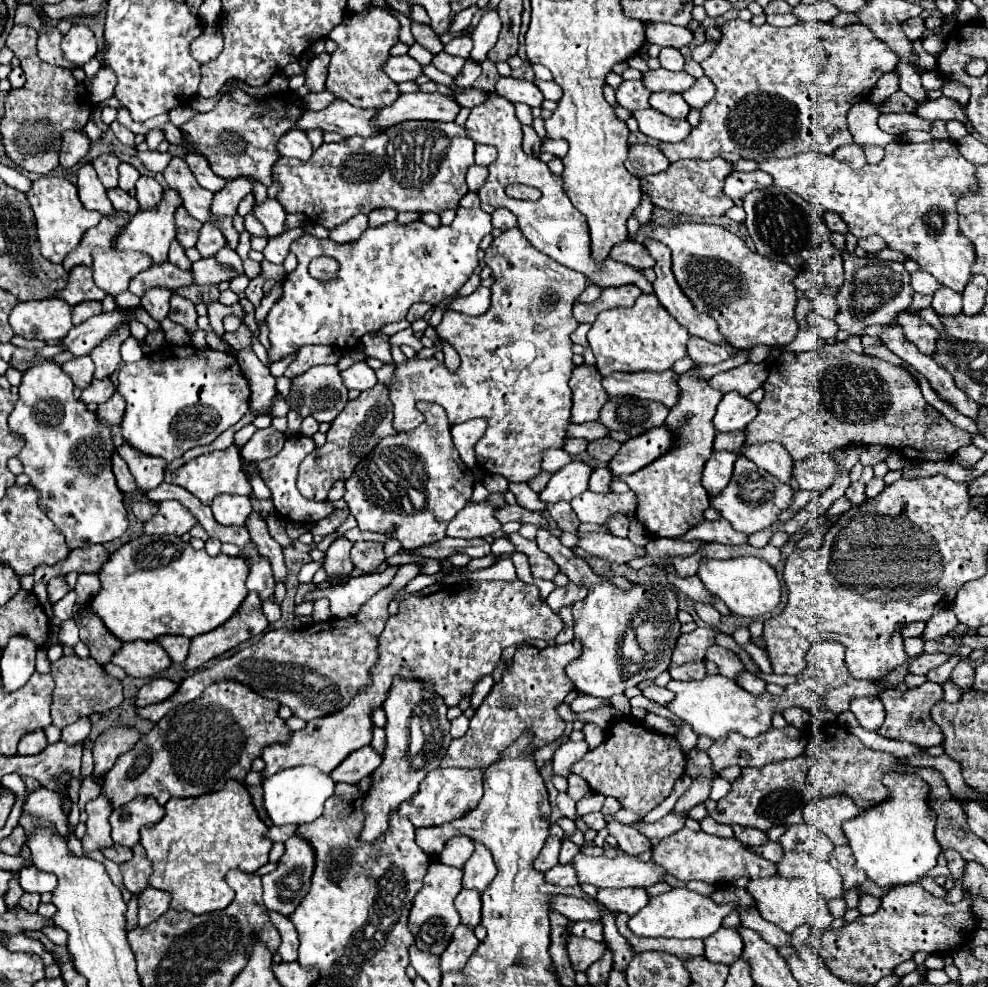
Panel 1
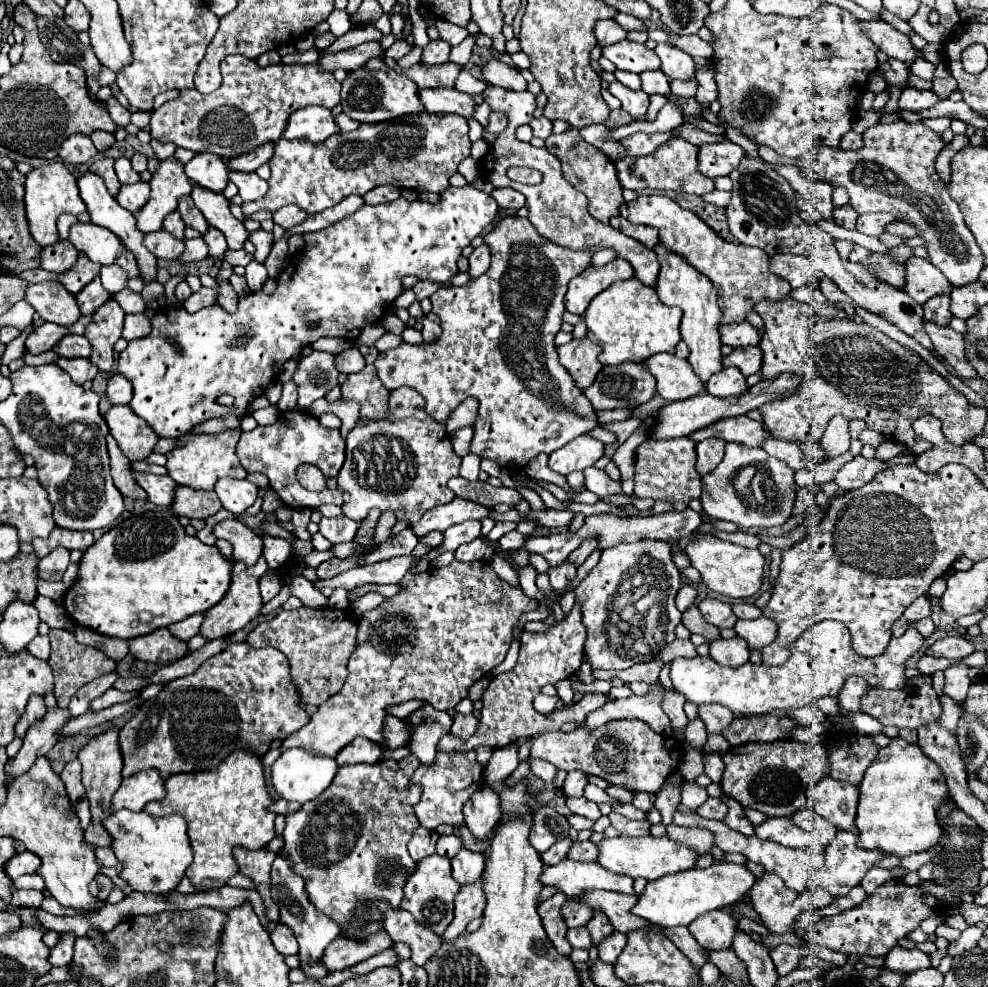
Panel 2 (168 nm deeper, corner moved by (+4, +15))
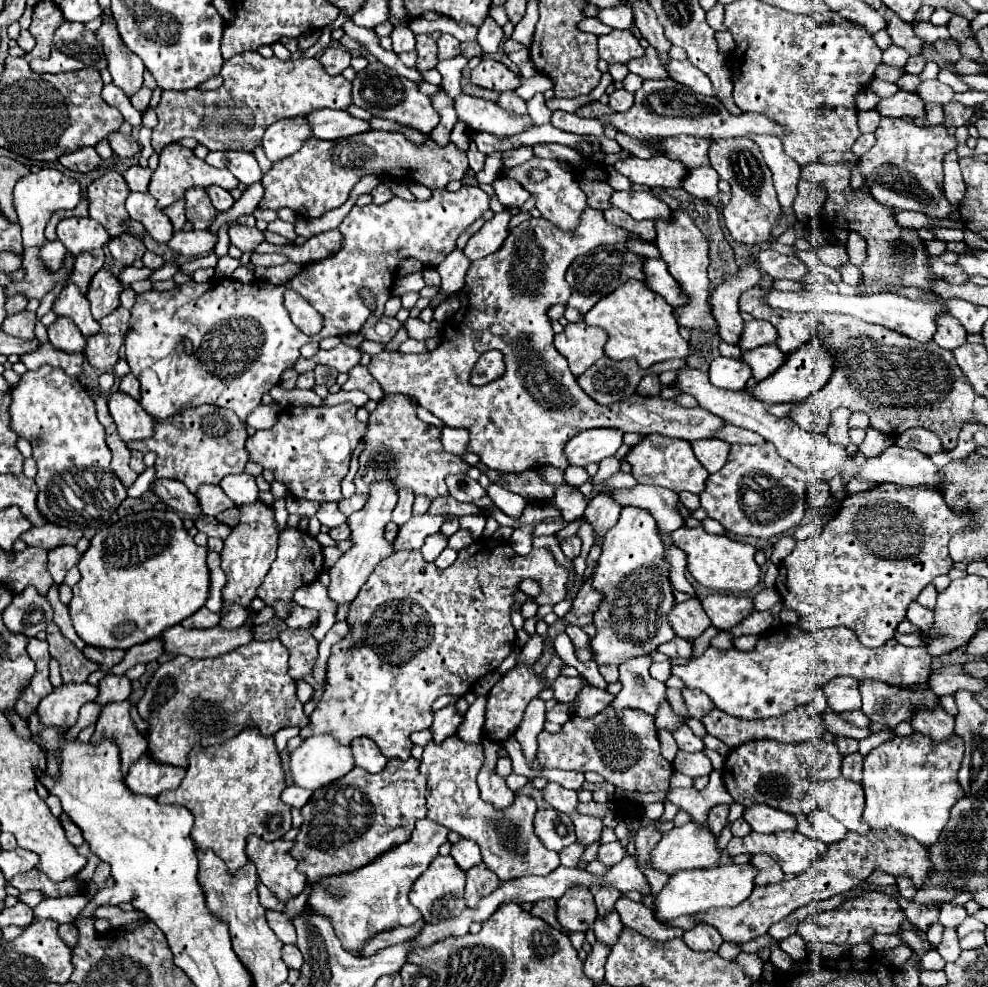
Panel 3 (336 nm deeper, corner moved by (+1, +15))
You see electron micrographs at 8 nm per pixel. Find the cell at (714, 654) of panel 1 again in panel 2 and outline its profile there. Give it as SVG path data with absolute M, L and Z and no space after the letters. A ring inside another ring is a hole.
M690 605L690 607L682 613L682 623L684 623L684 627L686 627L690 633L700 633L700 635L708 637L708 641L714 641L714 639L720 637L720 631L718 631L714 625L702 621L702 613L700 613L700 609L698 609L696 605Z

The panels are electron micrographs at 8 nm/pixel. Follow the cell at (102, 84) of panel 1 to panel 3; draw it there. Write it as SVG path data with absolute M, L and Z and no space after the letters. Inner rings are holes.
M145 85L135 93L135 97L131 99L131 105L139 111L145 111L145 107L149 105L149 99L151 99L151 89L147 89Z

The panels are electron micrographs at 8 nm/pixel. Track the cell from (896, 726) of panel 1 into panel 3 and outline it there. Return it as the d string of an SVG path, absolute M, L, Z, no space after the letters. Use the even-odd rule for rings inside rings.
M861 681L859 691L863 697L861 711L869 721L877 721L889 729L903 721L911 721L917 705L939 705L939 697L931 689L911 691L885 685L883 681Z

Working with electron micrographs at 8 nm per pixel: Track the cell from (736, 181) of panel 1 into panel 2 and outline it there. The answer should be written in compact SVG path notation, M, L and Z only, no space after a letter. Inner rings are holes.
M732 141L708 143L698 147L698 171L710 179L728 175L730 169L738 167L744 157L744 149Z

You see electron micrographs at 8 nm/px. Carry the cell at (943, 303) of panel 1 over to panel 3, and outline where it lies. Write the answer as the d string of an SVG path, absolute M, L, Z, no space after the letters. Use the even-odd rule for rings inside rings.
M947 313L937 317L937 333L933 337L933 341L937 345L941 345L945 349L955 349L965 343L965 335L967 333L965 333L963 325L955 317L951 317Z

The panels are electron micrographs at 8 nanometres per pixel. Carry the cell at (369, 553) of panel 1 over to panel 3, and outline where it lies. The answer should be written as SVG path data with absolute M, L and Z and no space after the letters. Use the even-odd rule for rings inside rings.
M401 489L399 491L399 501L397 501L397 505L395 505L395 509L393 509L393 523L395 525L403 525L405 521L409 521L409 517L411 517L411 507L413 507L413 491L411 489Z

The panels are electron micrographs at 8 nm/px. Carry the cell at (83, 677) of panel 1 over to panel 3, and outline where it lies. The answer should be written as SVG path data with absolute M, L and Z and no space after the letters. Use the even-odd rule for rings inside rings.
M55 623L47 625L47 643L49 653L53 659L57 659L61 667L61 677L65 683L85 683L87 677L99 669L95 661L89 661L67 637L61 635L59 627Z

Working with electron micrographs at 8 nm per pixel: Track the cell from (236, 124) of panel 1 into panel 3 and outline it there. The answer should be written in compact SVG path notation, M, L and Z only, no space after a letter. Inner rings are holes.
M245 51L223 63L223 85L215 91L163 91L157 113L157 127L151 143L155 153L183 137L197 139L209 151L253 151L269 125L281 119L307 115L313 109L345 109L351 105L351 81L343 75L329 75L317 57L281 61L277 57L263 59L255 51Z

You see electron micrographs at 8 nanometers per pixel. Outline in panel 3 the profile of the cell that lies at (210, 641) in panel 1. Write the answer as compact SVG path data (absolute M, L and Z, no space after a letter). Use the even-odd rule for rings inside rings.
M257 501L255 505L241 507L241 521L225 539L225 547L221 551L221 569L225 571L225 577L227 577L227 585L223 587L221 617L225 617L233 605L241 605L249 609L251 601L257 597L257 589L263 577L267 575L271 563L275 561L277 537L279 537L277 523L275 523L273 511L267 505Z

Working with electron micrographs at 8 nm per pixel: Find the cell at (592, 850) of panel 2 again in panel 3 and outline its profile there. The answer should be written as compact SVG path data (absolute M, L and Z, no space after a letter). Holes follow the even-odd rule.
M615 841L615 843L601 843L599 845L599 851L597 851L597 861L601 861L607 867L613 867L625 855L627 855L627 851L625 851L625 847L619 841Z

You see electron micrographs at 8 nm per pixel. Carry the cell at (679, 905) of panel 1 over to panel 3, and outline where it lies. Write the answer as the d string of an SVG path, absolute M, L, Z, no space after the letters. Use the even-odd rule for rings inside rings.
M717 865L709 869L677 871L669 877L667 885L653 895L653 915L659 921L671 921L681 915L703 913L715 907L735 907L743 903L753 891L757 869L753 865Z

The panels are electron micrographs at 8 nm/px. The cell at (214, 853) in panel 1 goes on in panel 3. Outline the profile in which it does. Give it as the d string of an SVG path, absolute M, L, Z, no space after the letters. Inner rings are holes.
M243 729L237 737L225 741L219 747L193 749L189 753L187 775L173 791L165 791L157 797L163 805L183 805L195 817L191 839L197 849L213 851L227 865L229 873L241 869L249 859L245 855L245 839L257 835L265 841L281 839L291 829L291 807L285 805L279 795L287 787L283 781L279 753L273 737L263 737L257 729Z

